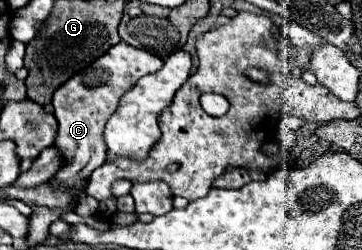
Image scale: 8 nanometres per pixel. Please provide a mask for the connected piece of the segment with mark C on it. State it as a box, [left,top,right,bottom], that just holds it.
[52,43,162,193]

